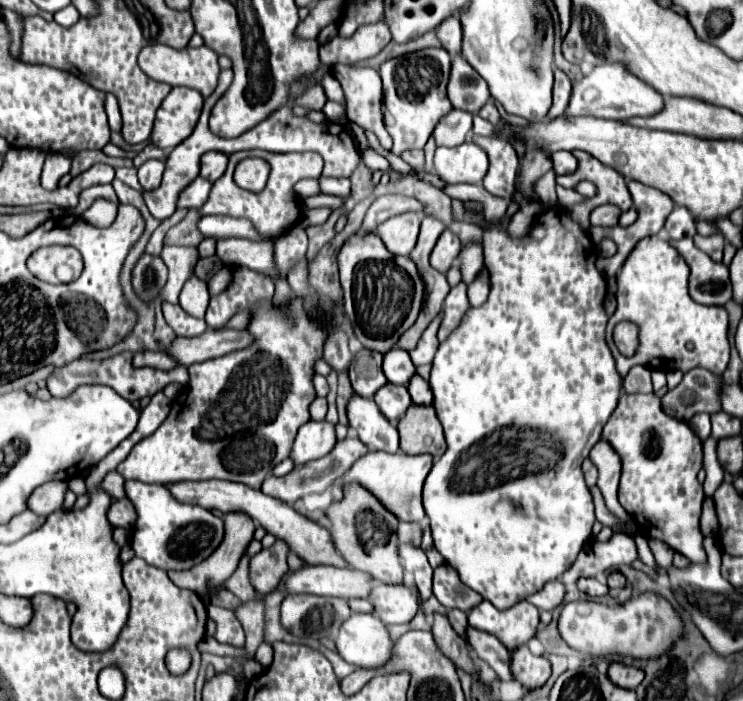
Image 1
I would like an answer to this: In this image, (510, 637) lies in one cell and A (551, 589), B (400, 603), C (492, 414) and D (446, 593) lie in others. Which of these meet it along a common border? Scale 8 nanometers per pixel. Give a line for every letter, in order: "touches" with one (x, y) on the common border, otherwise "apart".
A: touches (532, 604)
B: apart
C: touches (499, 608)
D: touches (475, 606)

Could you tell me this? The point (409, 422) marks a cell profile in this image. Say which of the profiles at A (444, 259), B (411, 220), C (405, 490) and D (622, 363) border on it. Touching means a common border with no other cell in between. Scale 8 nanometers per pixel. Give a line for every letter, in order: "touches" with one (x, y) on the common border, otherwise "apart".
A: apart
B: apart
C: touches (418, 454)
D: apart

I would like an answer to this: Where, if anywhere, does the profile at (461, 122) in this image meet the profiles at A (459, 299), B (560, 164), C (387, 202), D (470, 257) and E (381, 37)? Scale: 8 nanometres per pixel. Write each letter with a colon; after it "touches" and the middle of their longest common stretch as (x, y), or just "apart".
A: apart
B: apart
C: apart
D: apart
E: apart

